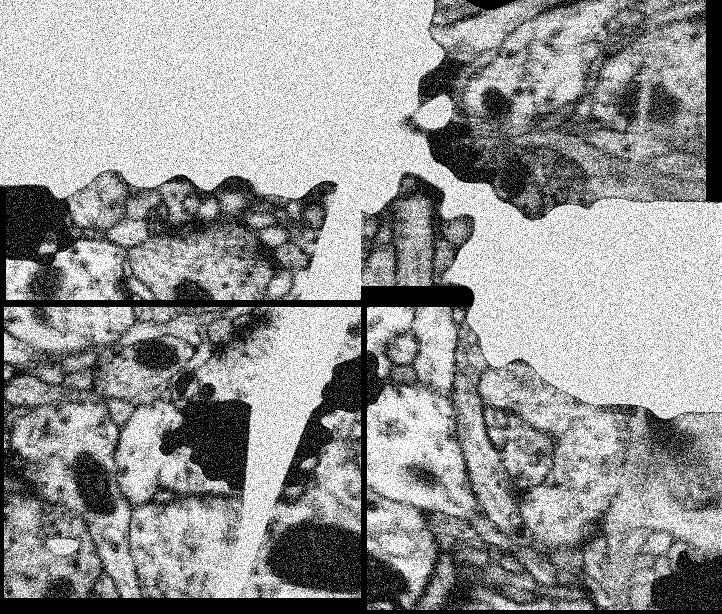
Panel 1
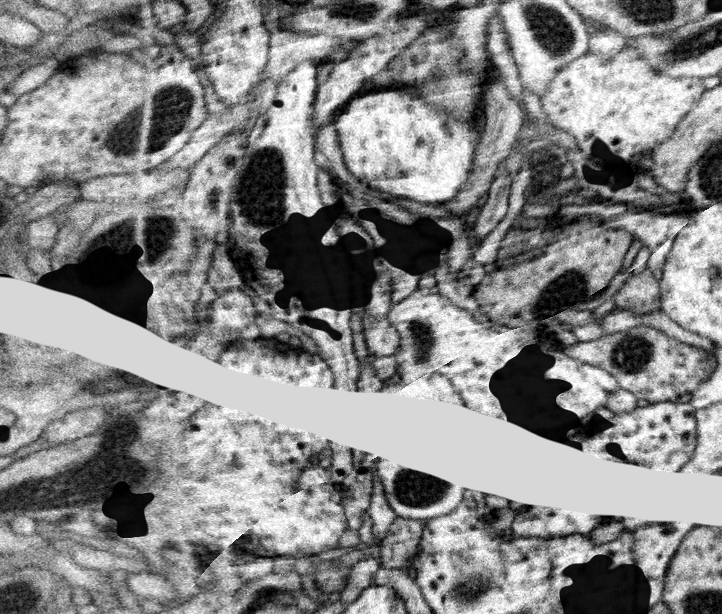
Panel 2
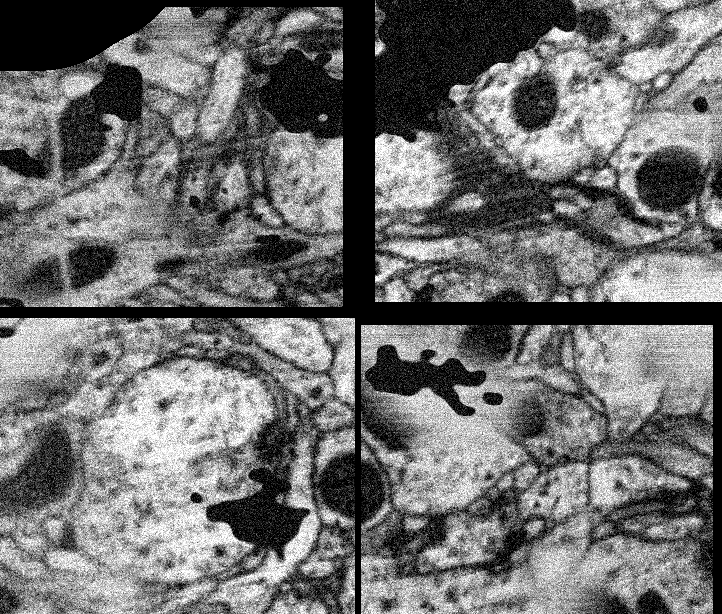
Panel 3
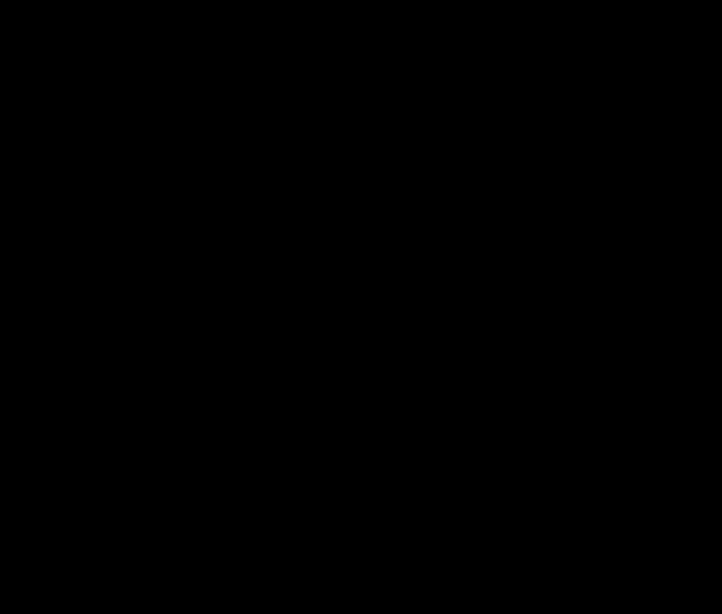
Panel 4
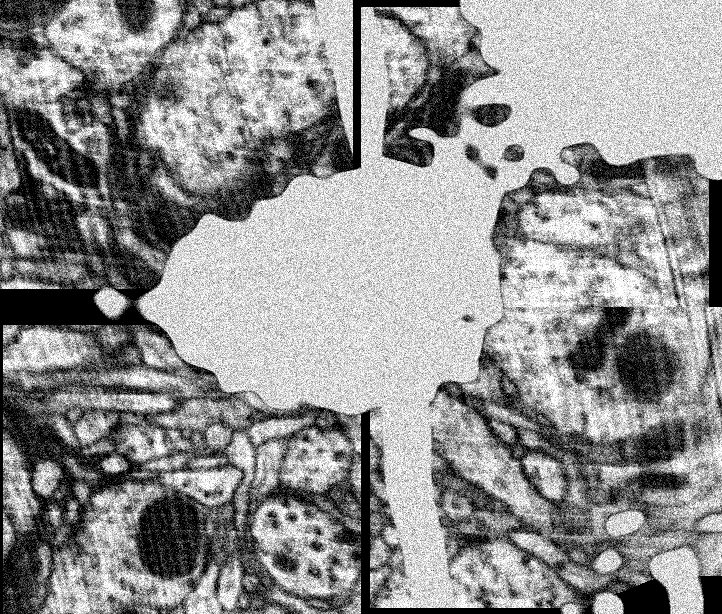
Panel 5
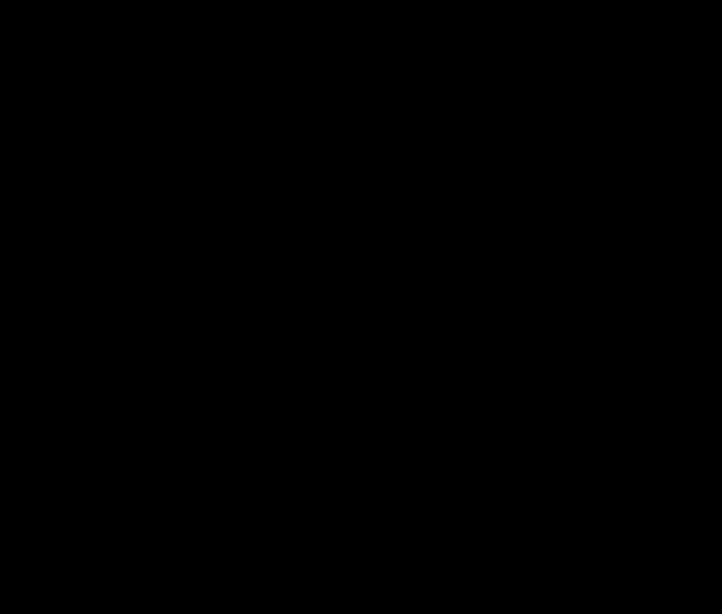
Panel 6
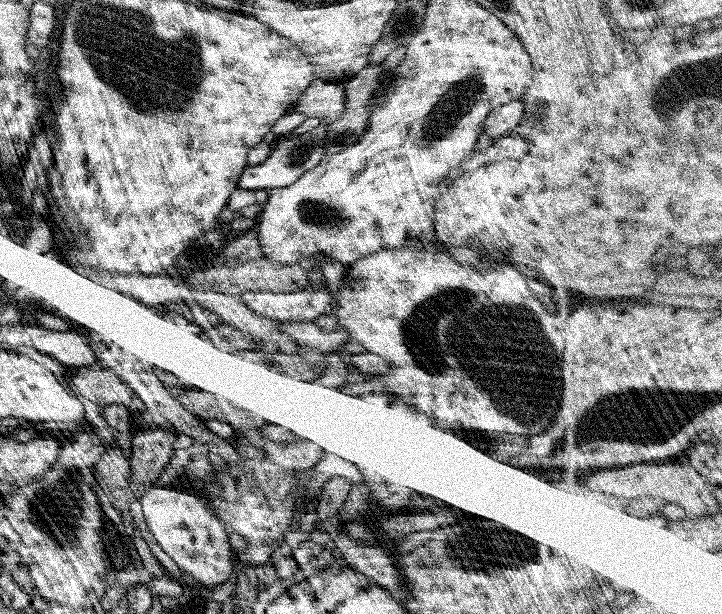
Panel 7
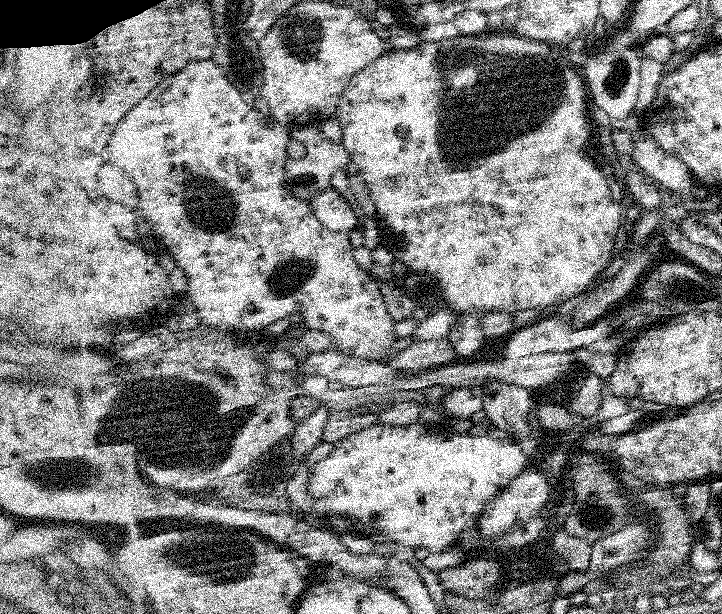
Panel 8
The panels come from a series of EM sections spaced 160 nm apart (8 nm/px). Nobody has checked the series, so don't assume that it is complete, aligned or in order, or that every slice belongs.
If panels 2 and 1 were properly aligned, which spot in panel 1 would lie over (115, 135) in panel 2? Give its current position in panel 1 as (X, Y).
(675, 106)

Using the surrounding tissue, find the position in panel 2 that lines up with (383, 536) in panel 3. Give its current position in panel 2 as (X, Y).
(466, 513)

